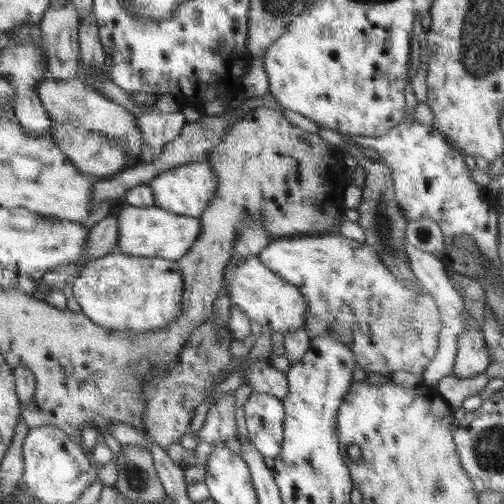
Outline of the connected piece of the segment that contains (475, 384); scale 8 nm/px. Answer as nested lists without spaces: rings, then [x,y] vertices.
[[[484,373],[466,379],[451,374],[442,378],[436,388],[445,398],[447,405],[457,411],[466,400],[466,397],[478,395],[484,391],[484,387],[488,382],[488,376]]]

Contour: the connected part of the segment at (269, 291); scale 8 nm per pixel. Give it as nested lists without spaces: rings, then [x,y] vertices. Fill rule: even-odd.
[[[259,255],[246,257],[238,264],[228,263],[223,270],[223,285],[231,302],[243,309],[250,320],[282,334],[298,329],[306,331],[307,300],[297,286],[286,282],[263,265]]]

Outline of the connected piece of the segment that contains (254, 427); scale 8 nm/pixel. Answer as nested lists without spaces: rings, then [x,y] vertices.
[[[253,392],[242,408],[251,443],[264,457],[274,458],[283,441],[283,403],[270,394]]]

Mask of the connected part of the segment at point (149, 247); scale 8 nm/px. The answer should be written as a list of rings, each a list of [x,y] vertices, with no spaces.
[[[126,206],[117,215],[117,252],[130,256],[160,257],[177,261],[185,255],[200,234],[199,218],[168,212],[159,206]]]

